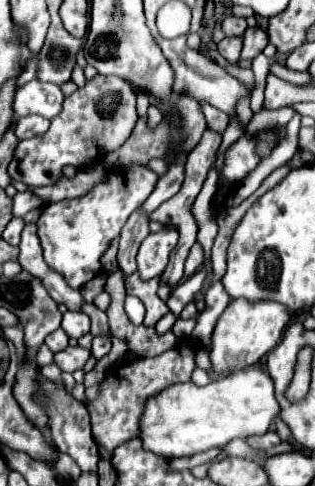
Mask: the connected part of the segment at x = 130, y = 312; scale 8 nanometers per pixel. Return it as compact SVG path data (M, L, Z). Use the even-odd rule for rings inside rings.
M127 295L127 299L125 299L125 313L127 313L129 321L133 321L133 323L143 323L145 307L143 307L143 303L141 303L137 297Z

